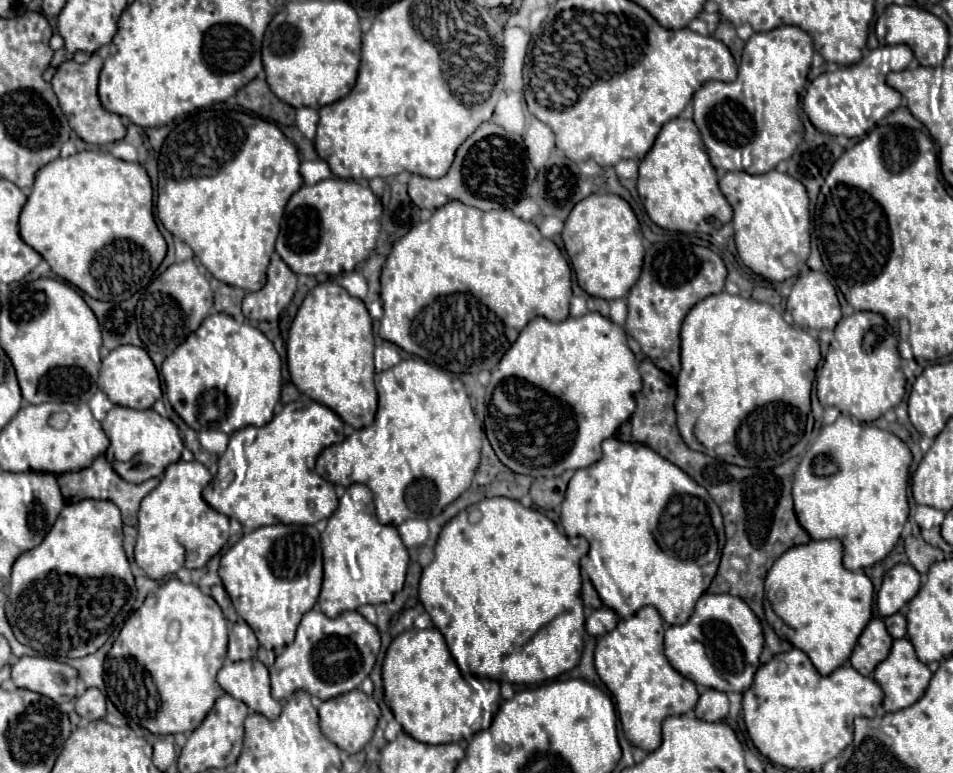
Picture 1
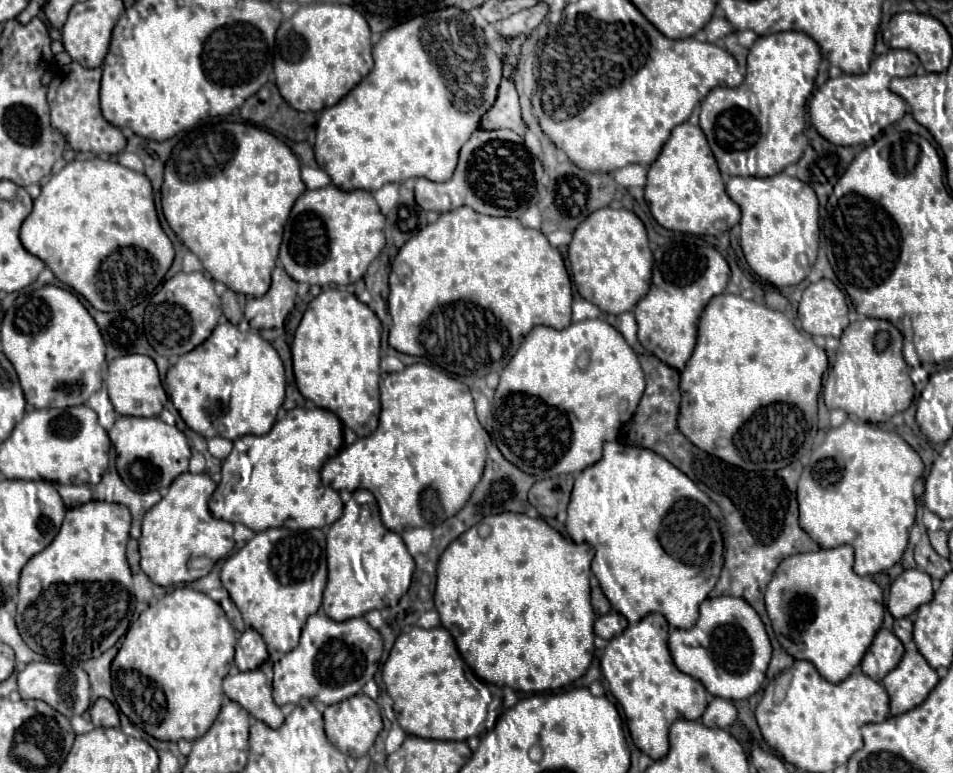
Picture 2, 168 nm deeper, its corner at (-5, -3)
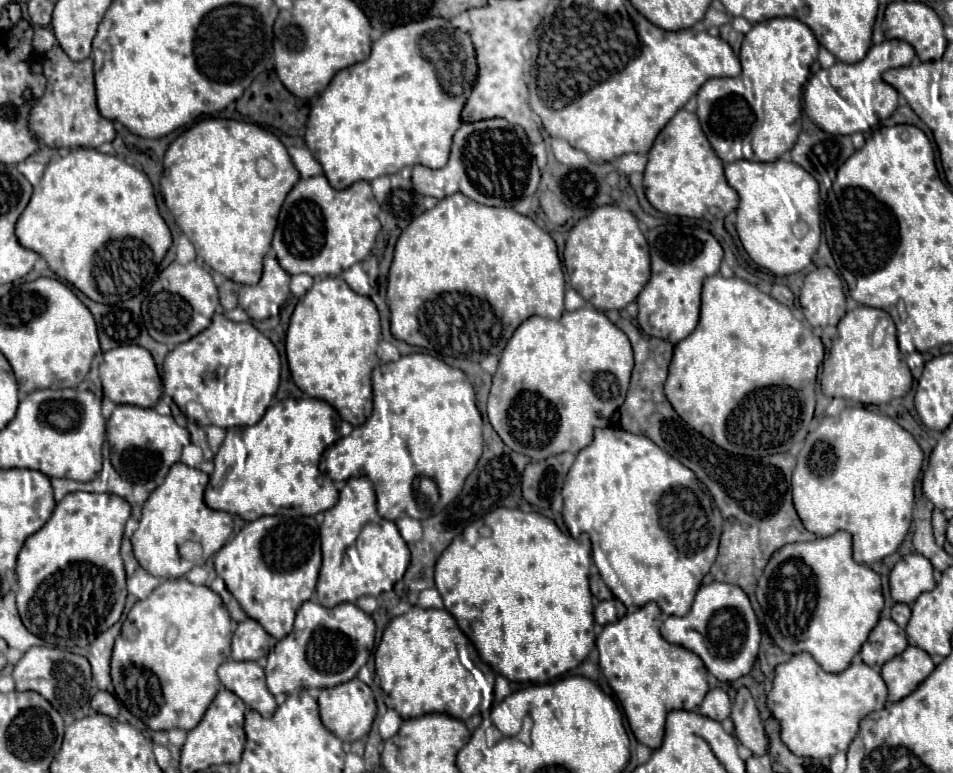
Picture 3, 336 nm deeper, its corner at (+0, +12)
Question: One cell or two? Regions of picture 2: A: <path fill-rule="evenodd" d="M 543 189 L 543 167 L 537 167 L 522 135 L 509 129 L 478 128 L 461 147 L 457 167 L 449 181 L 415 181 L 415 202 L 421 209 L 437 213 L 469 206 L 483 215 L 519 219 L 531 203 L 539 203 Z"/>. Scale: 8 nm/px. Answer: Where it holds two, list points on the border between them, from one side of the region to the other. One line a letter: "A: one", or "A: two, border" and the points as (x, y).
A: one

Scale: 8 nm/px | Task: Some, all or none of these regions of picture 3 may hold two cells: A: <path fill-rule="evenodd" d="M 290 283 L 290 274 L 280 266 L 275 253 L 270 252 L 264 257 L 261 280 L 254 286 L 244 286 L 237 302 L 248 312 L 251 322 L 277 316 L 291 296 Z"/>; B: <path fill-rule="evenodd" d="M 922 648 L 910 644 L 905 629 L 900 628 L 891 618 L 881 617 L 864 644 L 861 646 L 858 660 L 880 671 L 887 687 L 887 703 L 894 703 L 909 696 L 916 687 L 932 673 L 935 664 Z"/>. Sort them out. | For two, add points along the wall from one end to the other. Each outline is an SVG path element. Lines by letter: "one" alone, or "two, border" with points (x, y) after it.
A: one
B: two, border (909, 643), (901, 652), (888, 659), (880, 667), (880, 670)

